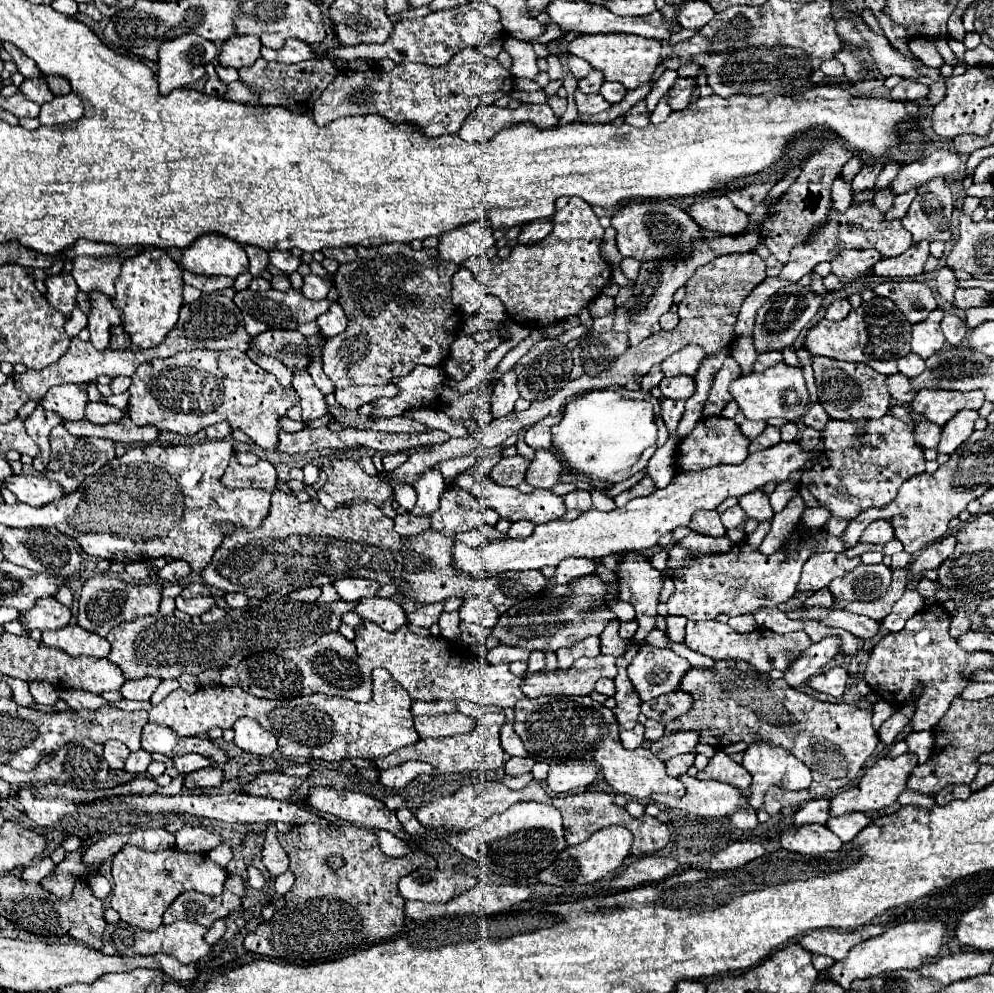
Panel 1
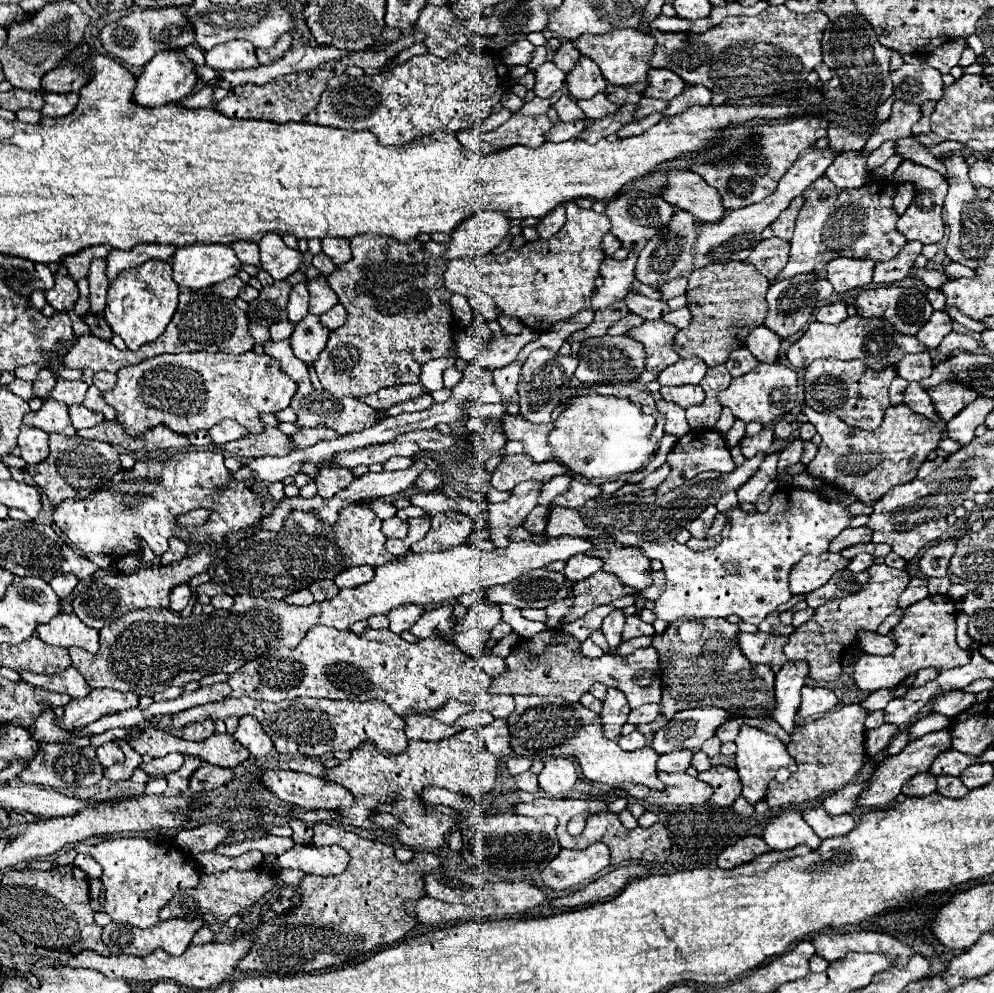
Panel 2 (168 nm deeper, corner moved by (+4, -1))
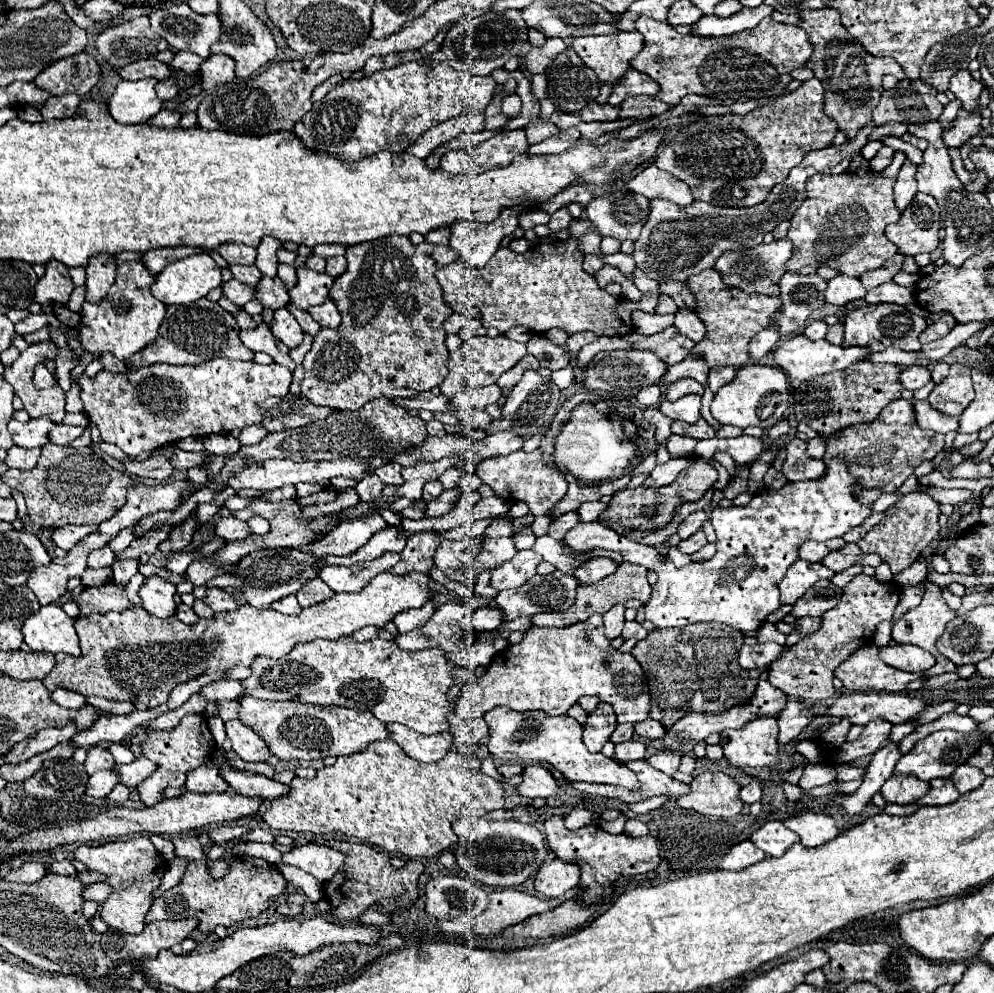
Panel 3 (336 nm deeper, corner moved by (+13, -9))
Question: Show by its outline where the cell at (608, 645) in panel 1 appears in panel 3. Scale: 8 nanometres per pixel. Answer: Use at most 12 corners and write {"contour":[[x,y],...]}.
{"contour":[[613,606],[605,616],[605,638],[621,634],[625,606]]}

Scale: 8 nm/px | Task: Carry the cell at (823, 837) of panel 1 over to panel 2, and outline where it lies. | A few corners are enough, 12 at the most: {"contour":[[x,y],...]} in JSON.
{"contour":[[798,812],[770,820],[762,838],[772,850],[822,842]]}

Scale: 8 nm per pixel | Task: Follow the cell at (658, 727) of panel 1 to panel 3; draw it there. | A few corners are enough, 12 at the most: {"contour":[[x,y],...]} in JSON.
{"contour":[[653,718],[635,726],[641,740],[659,740],[665,728]]}

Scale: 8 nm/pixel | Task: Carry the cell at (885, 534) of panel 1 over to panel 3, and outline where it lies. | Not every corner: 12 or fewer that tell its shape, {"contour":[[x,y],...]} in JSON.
{"contour":[[843,538],[829,542],[805,542],[801,558],[807,562],[821,562],[827,552],[843,548]]}

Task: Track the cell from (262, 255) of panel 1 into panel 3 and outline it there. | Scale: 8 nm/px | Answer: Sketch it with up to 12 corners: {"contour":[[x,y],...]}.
{"contour":[[223,244],[219,254],[229,264],[253,264],[255,248]]}

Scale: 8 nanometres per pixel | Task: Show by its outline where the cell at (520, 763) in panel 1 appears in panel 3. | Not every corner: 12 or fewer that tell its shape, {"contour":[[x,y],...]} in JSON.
{"contour":[[519,762],[499,764],[497,770],[505,780],[523,772]]}

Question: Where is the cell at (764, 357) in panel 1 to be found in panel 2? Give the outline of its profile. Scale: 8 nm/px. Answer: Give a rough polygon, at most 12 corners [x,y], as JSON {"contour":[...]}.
{"contour":[[748,348],[730,352],[726,368],[730,376],[742,376],[758,366]]}

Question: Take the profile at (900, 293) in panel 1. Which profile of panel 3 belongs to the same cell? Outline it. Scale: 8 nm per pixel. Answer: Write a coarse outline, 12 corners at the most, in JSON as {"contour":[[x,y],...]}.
{"contour":[[899,304],[847,312],[843,346],[919,350],[927,320]]}

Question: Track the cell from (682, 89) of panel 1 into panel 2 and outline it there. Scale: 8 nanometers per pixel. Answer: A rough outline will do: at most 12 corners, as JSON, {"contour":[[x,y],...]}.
{"contour":[[650,68],[642,94],[672,100],[684,80],[674,72]]}

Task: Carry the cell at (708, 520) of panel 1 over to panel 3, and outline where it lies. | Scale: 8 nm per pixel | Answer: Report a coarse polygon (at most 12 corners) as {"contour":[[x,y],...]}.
{"contour":[[703,510],[689,514],[677,528],[685,540],[703,526],[707,514]]}

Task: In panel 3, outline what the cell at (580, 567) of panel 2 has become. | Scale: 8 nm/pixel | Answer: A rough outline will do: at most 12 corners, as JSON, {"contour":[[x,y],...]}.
{"contour":[[593,558],[571,574],[581,584],[593,584],[613,574],[611,558]]}

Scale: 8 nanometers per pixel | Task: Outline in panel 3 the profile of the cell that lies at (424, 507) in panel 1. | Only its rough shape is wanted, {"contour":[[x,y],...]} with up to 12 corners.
{"contour":[[387,552],[355,566],[325,566],[333,592],[357,592],[399,560]]}

